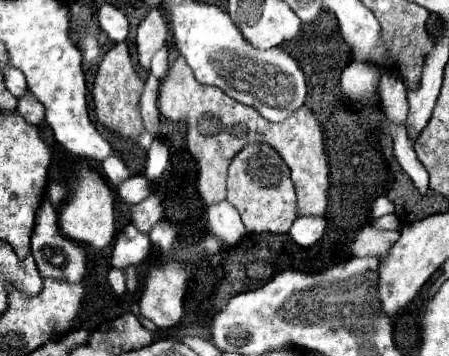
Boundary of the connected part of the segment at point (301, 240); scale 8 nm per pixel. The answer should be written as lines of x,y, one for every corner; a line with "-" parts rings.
299,216
293,222
289,234
291,234
295,244
299,244
303,248
309,248
323,236
325,226
327,226
327,222
321,216

